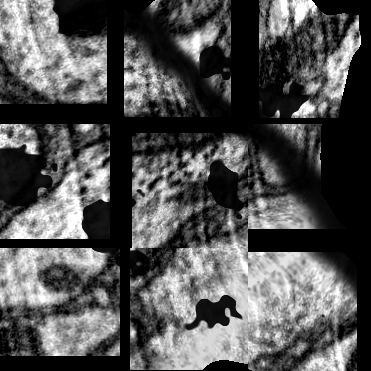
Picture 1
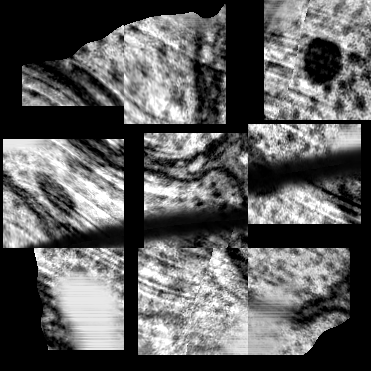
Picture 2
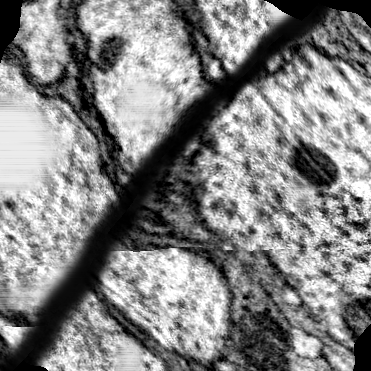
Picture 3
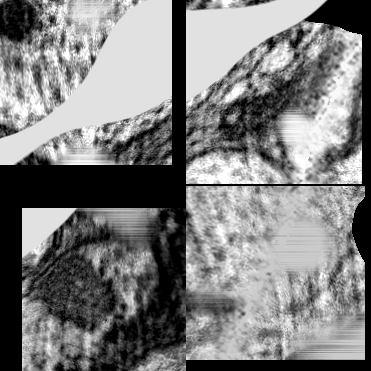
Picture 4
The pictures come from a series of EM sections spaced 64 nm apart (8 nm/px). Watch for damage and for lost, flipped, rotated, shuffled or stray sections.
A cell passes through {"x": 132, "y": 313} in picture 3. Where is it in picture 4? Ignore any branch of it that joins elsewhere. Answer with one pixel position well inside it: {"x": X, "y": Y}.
{"x": 241, "y": 200}

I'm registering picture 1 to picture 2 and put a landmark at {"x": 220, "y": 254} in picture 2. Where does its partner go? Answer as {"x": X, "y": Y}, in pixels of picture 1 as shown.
{"x": 269, "y": 209}

